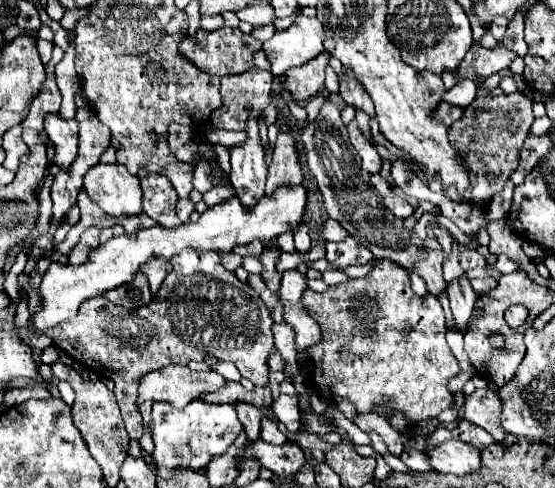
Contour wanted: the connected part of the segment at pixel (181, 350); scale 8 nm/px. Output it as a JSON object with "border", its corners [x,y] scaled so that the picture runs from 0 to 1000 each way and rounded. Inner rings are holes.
{"border":[[[328,514],[328,523],[317,523],[306,535],[306,543],[310,559],[263,629],[231,637],[177,609],[155,617],[133,658],[115,658],[83,678],[105,715],[209,785],[205,809],[238,900],[256,895],[256,855],[249,855],[241,818],[249,777],[263,768],[263,760],[306,744],[339,748],[342,740],[389,732],[422,744],[432,768],[458,789],[483,789],[486,760],[479,736],[494,707],[494,658],[468,605],[447,580],[436,580],[418,555],[404,551],[393,518]]]}

